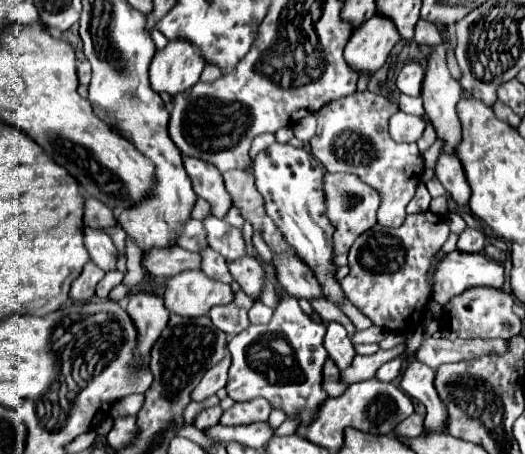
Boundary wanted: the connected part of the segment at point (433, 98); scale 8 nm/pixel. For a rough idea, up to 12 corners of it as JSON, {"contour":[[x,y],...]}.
{"contour":[[432,47],[422,85],[424,111],[442,153],[456,155],[462,87]]}

